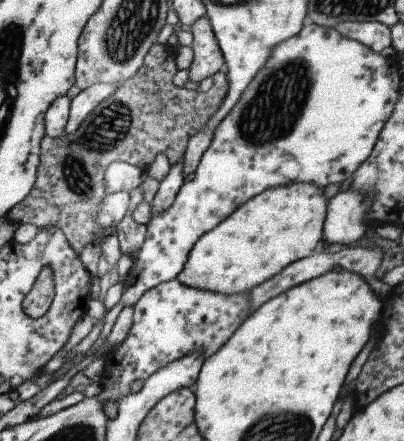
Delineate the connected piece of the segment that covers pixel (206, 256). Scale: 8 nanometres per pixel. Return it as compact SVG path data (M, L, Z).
M291 182L269 188L241 204L212 230L205 232L190 249L185 265L177 274L178 282L192 288L206 289L231 295L249 291L274 276L291 262L310 255L322 240L323 222L327 211L324 189L315 184Z

